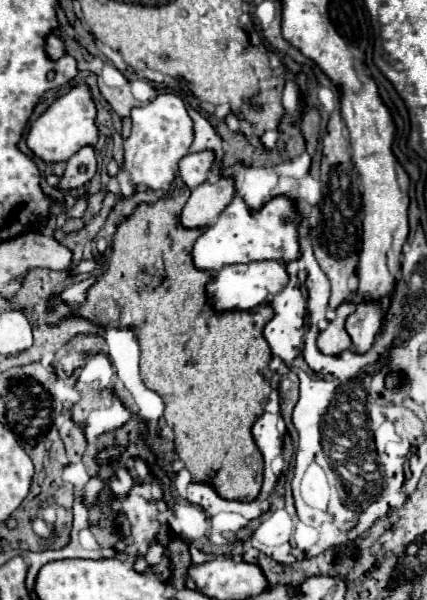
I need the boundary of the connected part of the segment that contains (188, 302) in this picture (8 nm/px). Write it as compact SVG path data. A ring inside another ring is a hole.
M184 188L178 198L166 194L156 204L140 204L134 214L118 226L108 268L88 288L86 300L70 312L70 316L82 316L104 328L138 326L142 382L164 400L164 420L174 430L174 450L190 470L192 482L210 484L226 500L252 502L262 488L264 462L250 430L264 414L264 406L272 392L272 370L268 366L272 352L262 334L264 326L272 320L272 314L250 314L248 310L218 314L208 306L204 284L210 280L210 274L196 270L190 256L202 228L188 230L182 224L172 226L172 220L180 216L188 196L190 190ZM110 306L116 306L118 320L110 320Z

